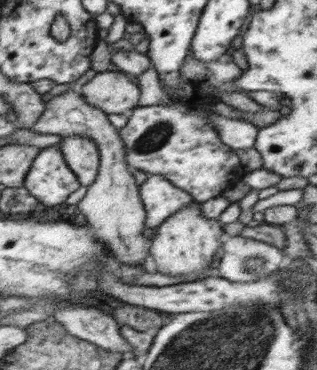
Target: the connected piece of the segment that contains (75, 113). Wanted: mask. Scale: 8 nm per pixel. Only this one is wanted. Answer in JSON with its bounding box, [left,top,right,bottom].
[32,86,149,266]

